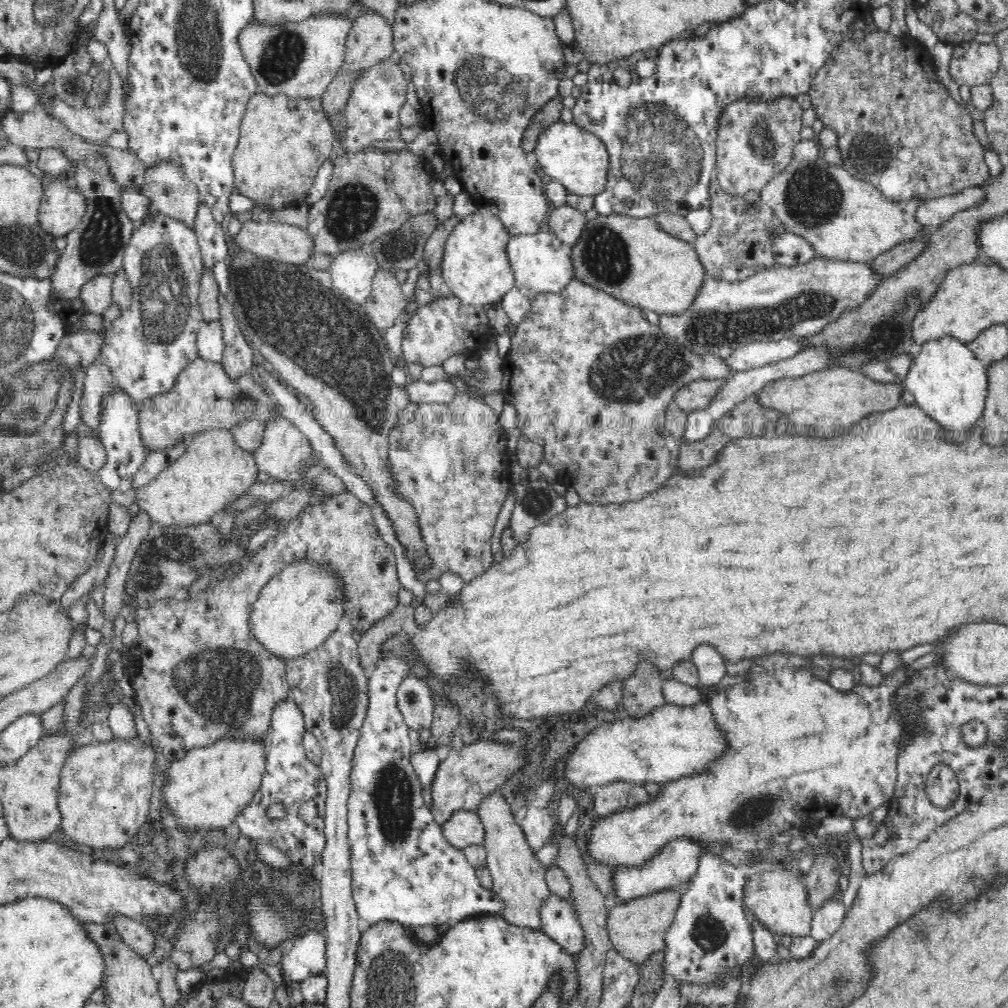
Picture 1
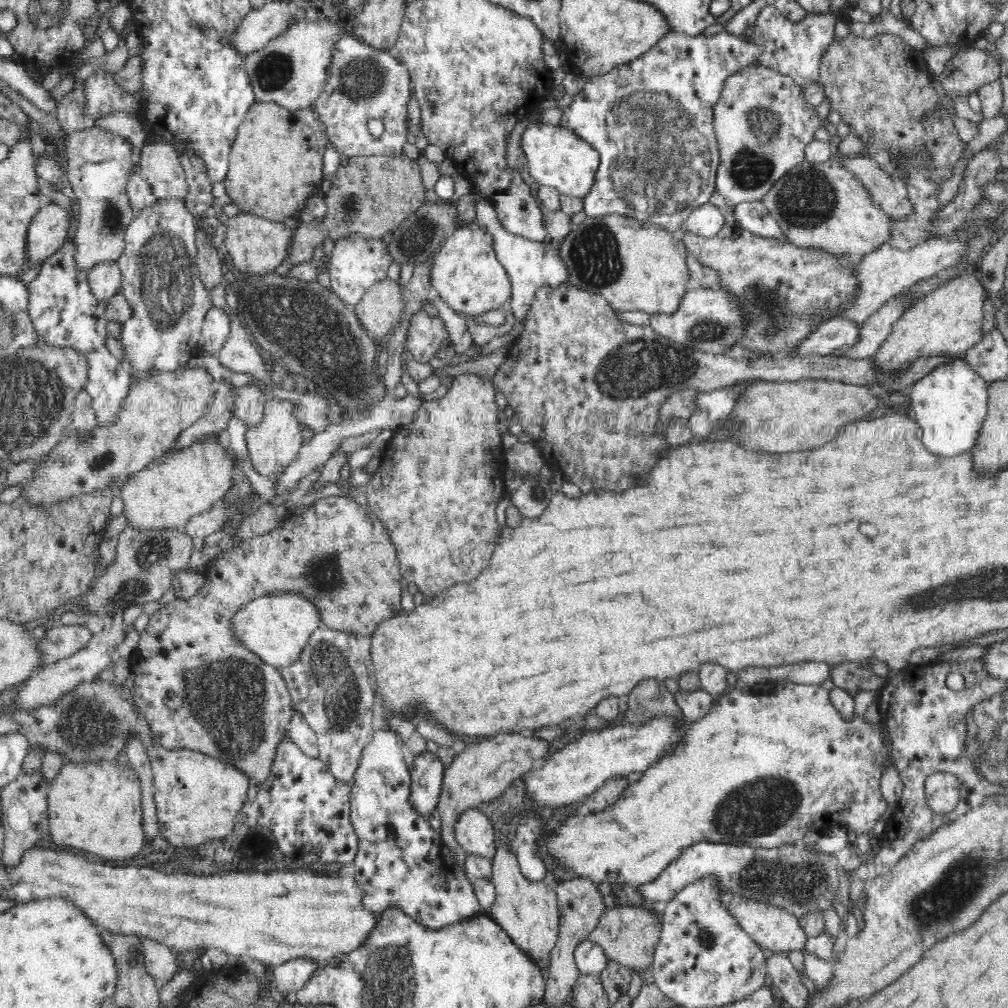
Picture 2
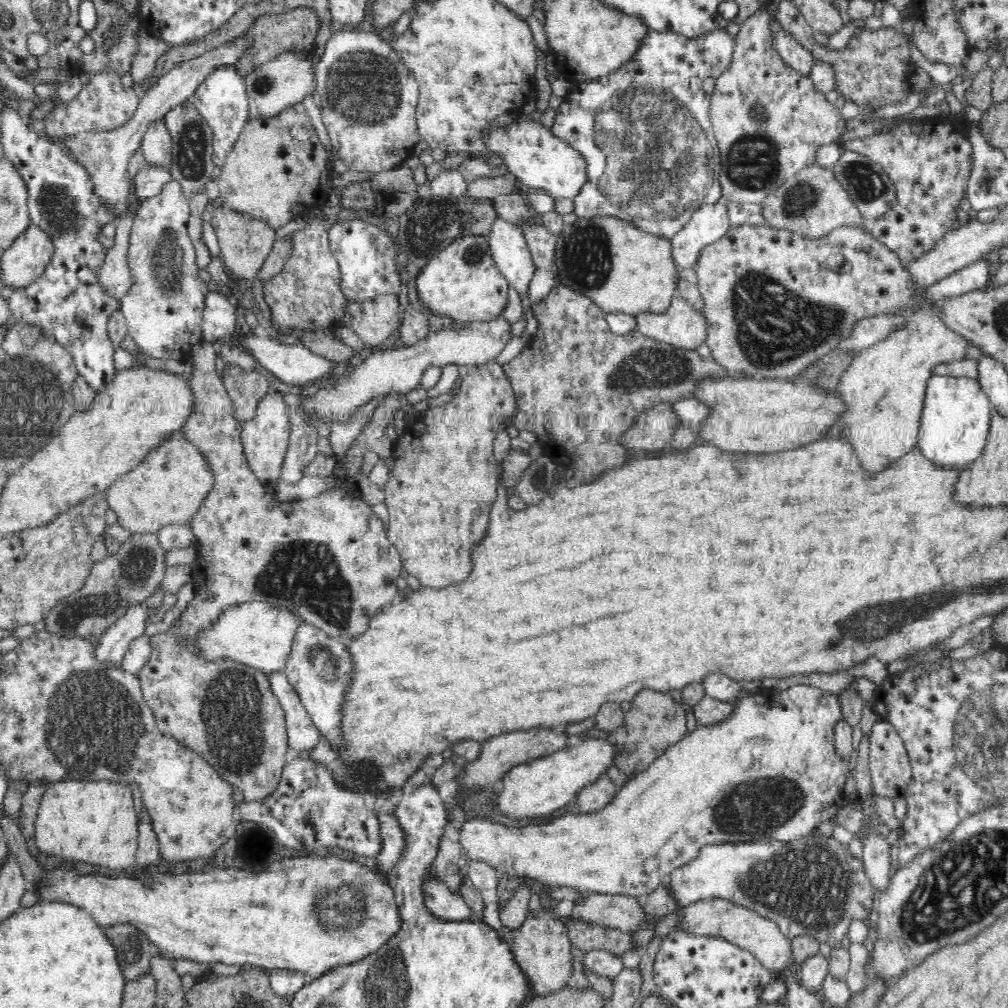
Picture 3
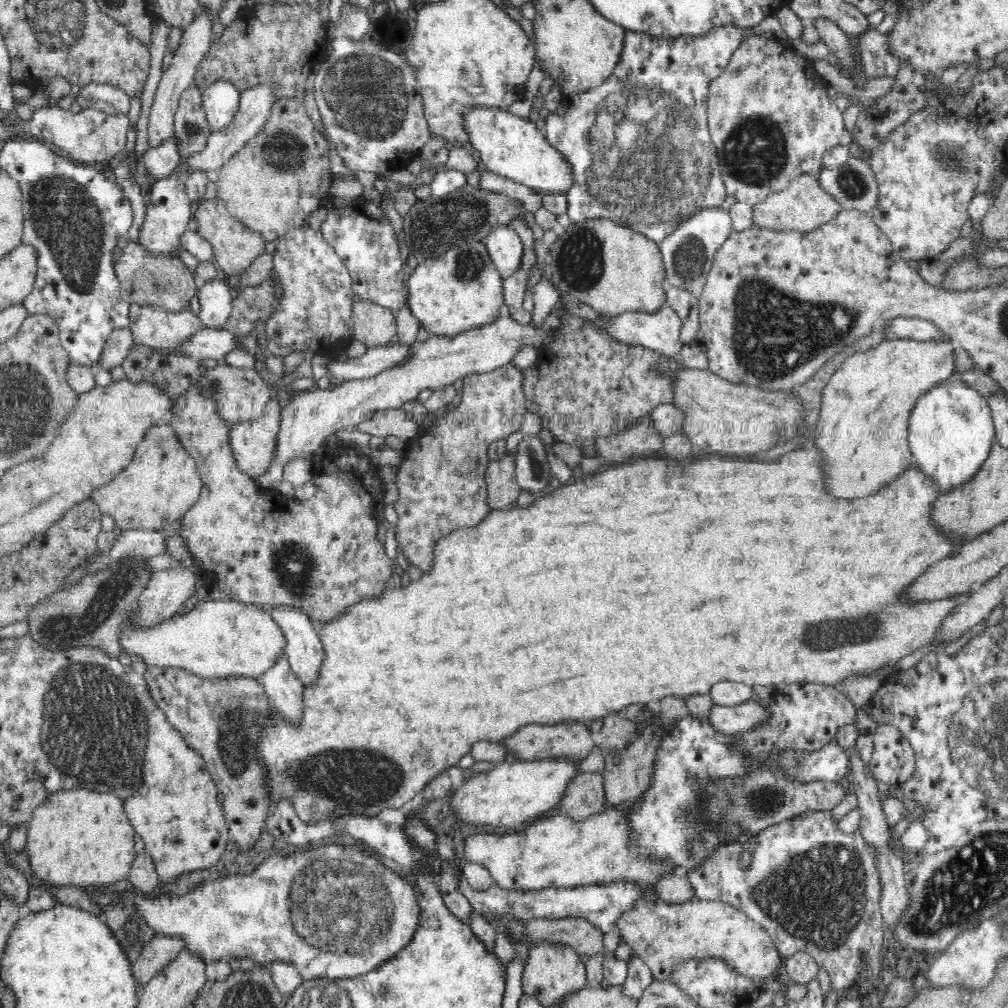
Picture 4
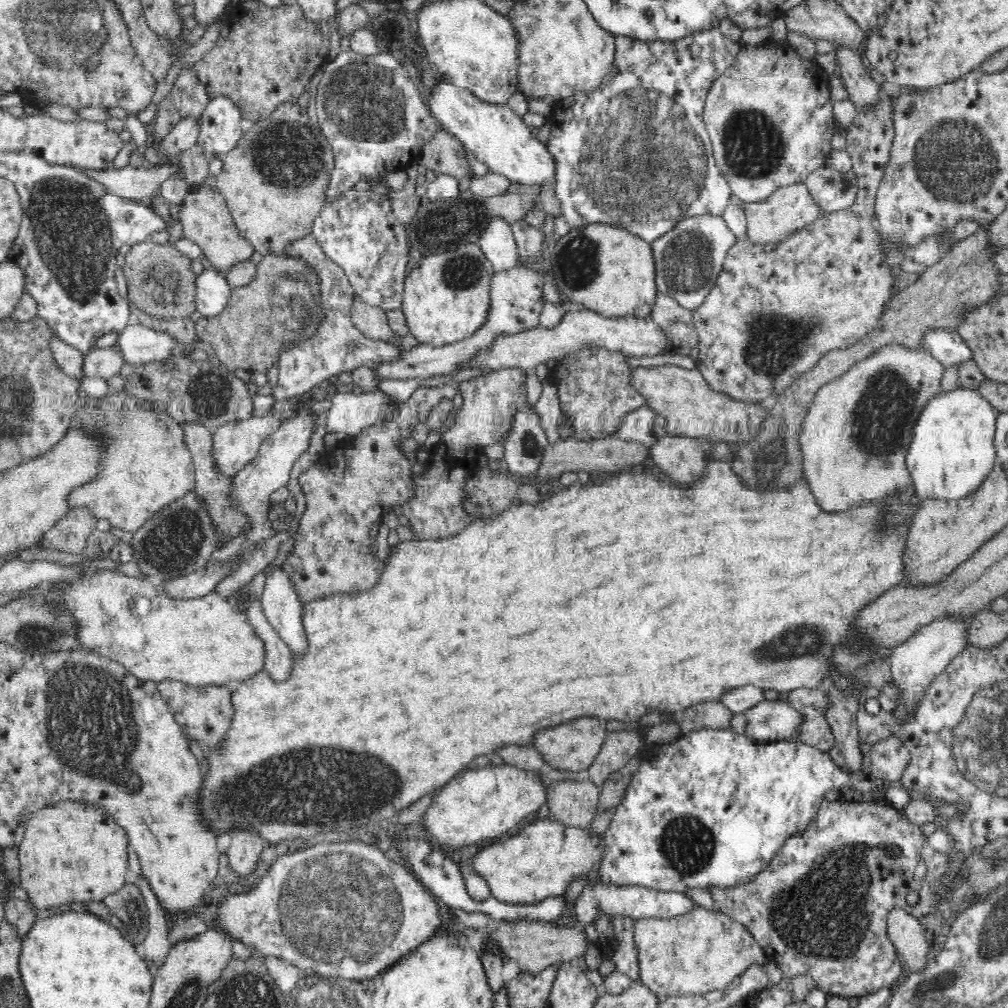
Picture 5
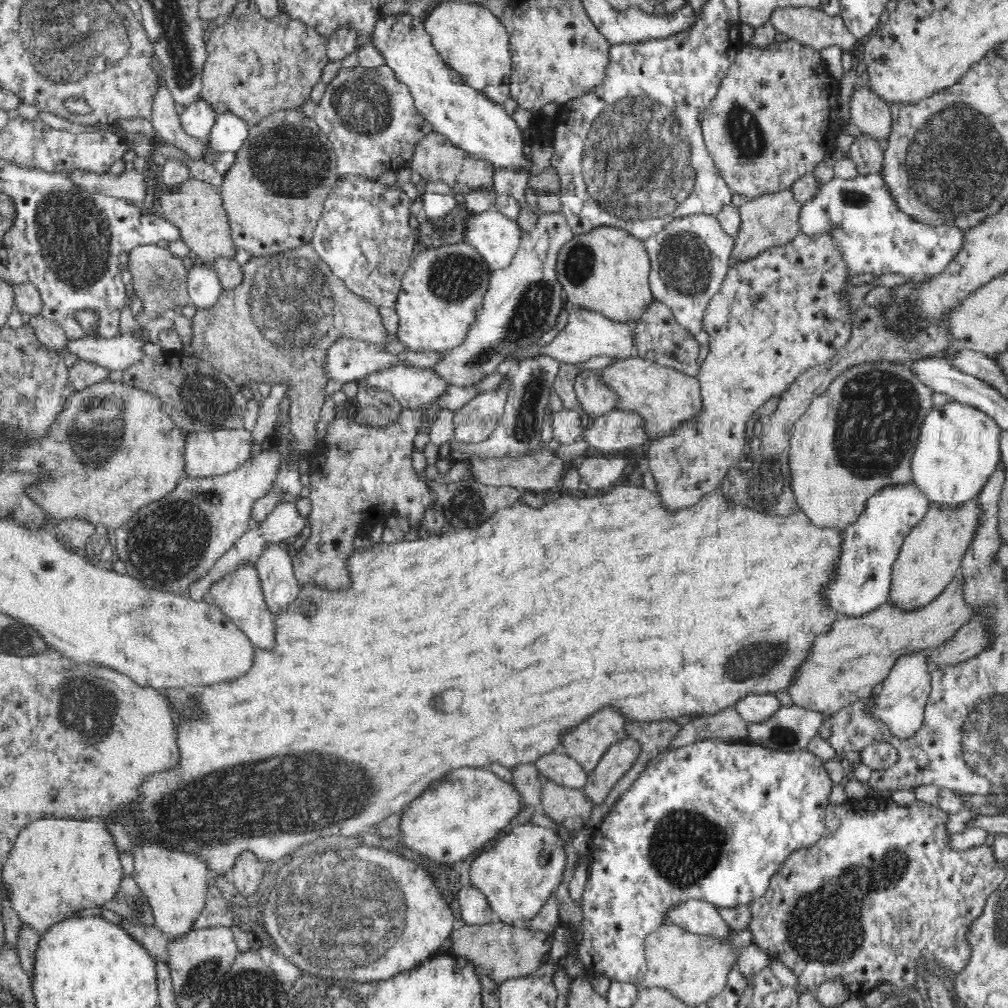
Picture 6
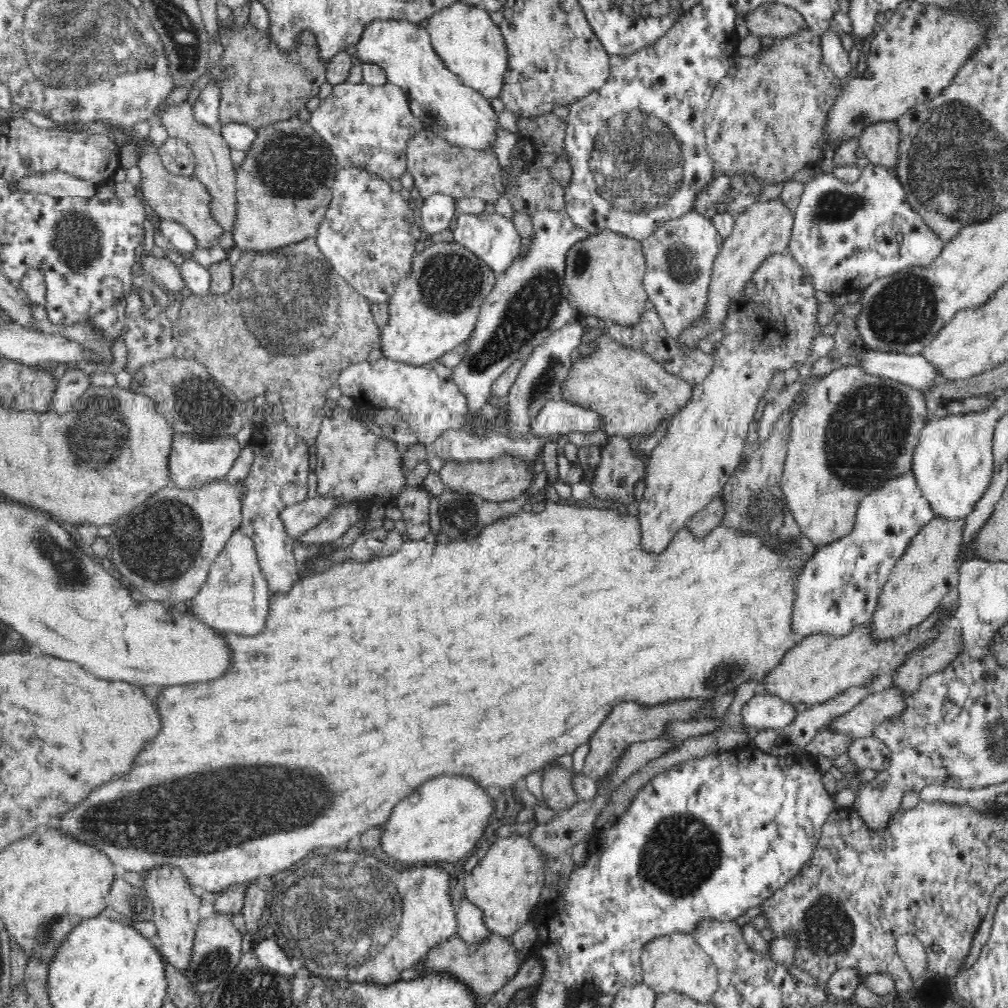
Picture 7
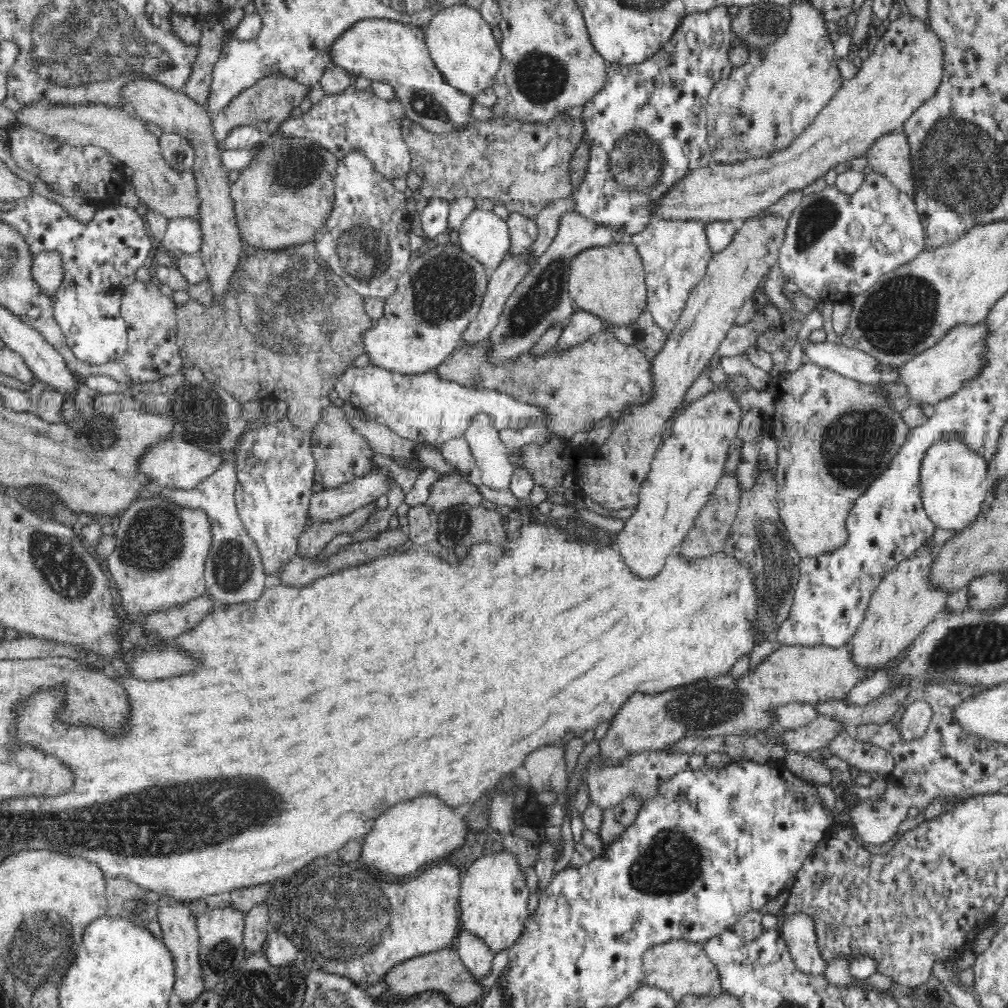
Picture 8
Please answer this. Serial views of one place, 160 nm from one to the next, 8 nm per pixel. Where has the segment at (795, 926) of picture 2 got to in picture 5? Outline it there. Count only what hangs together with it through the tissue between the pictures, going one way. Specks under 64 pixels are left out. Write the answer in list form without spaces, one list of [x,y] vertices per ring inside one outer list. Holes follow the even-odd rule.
[[[692,905],[685,913],[668,919],[637,919],[634,921],[632,942],[638,954],[638,981],[658,996],[702,995],[712,990],[725,990],[750,967],[757,965],[765,969],[771,961],[745,924],[733,920],[717,908],[708,909],[698,905]]]

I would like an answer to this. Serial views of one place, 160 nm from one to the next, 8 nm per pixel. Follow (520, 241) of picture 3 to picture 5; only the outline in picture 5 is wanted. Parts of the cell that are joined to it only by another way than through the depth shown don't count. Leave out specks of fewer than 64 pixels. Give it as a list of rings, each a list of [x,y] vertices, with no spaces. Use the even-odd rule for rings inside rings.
[[[502,218],[490,220],[480,234],[478,245],[492,263],[495,272],[504,272],[518,264],[518,251],[511,225]]]

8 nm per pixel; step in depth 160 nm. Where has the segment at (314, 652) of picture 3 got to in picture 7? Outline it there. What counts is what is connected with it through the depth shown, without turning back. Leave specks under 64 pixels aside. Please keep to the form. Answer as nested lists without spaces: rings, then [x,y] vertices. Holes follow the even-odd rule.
[[[284,420],[280,423],[271,422],[260,432],[254,432],[249,445],[257,448],[253,466],[245,479],[245,498],[242,502],[242,522],[239,529],[254,541],[257,559],[261,566],[261,572],[266,578],[270,593],[288,593],[294,582],[299,581],[296,560],[294,559],[294,541],[286,532],[282,522],[282,510],[303,502],[308,492],[308,475],[310,474],[309,459],[311,458],[311,446],[306,443],[298,433]]]

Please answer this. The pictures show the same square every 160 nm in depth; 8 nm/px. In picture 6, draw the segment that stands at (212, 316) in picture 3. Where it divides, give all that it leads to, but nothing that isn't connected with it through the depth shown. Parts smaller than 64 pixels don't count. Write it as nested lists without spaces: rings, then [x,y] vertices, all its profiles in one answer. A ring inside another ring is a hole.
[[[196,262],[187,274],[187,289],[191,304],[197,310],[208,310],[218,304],[224,288],[211,265]]]

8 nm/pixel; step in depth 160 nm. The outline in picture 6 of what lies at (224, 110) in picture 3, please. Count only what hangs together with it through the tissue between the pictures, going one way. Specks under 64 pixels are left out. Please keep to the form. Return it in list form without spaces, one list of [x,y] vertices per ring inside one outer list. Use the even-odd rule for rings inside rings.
[[[232,112],[216,113],[206,138],[206,147],[216,154],[238,152],[248,136],[247,125],[242,118]]]

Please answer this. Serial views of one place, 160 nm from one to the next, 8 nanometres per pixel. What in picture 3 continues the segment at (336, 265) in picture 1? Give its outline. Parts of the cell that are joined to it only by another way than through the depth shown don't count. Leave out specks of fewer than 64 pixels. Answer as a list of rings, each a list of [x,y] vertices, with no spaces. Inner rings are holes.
[[[364,219],[338,221],[328,230],[331,251],[340,268],[340,290],[350,303],[359,303],[384,293],[400,294],[395,246],[380,227]]]

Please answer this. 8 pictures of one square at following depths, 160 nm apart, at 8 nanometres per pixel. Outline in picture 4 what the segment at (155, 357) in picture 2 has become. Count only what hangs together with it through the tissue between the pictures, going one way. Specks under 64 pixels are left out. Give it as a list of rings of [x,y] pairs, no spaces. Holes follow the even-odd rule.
[[[177,176],[153,182],[148,193],[148,204],[145,206],[145,218],[137,244],[151,254],[168,254],[174,257],[182,256],[184,249],[180,240],[182,234],[188,231],[188,222],[194,216],[194,204],[188,199],[183,178]],[[130,304],[128,324],[137,345],[150,347],[156,353],[176,355],[186,342],[190,342],[198,331],[204,328],[199,317],[192,312],[190,306],[179,311],[169,312],[164,306],[140,307],[139,304]]]

